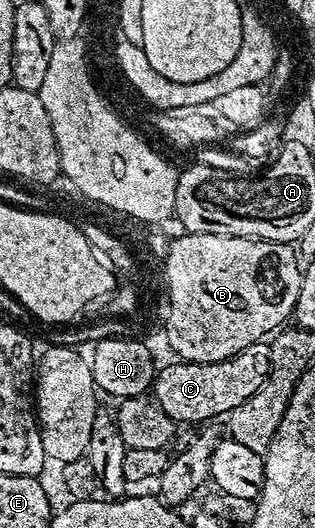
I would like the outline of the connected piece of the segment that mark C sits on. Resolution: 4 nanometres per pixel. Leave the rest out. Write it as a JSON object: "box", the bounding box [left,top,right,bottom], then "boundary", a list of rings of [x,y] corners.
{"box":[153,341,271,425],"boundary":[[[260,341],[216,363],[178,361],[168,367],[158,368],[153,380],[153,396],[176,424],[203,425],[216,417],[230,415],[233,409],[237,409],[237,405],[249,401],[249,397],[253,397],[253,393],[265,385],[270,372],[271,348],[266,342]]]}

